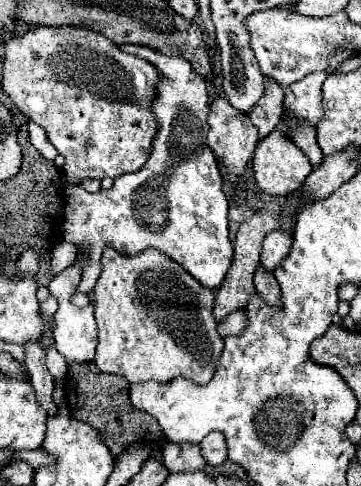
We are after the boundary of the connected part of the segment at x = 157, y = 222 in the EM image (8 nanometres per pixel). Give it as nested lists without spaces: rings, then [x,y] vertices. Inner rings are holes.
[[[122,44],[120,50],[140,56],[160,70],[162,82],[158,86],[158,98],[154,100],[154,114],[160,128],[152,142],[148,162],[134,174],[118,176],[110,190],[90,194],[82,186],[66,186],[62,236],[78,248],[88,246],[90,252],[78,292],[88,294],[98,282],[102,274],[100,258],[106,246],[124,256],[136,256],[146,248],[156,248],[178,262],[200,284],[214,290],[222,284],[234,250],[228,238],[228,198],[222,190],[224,182],[216,158],[206,146],[206,134],[210,130],[206,122],[210,114],[206,80],[184,58],[164,56],[136,44]]]

